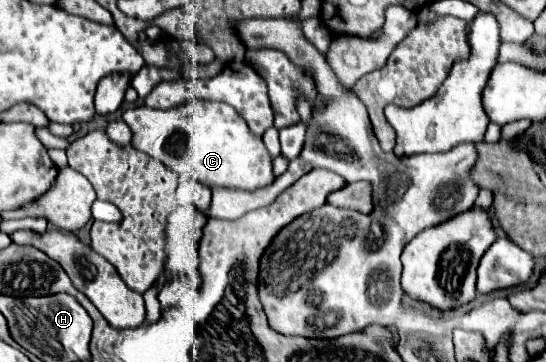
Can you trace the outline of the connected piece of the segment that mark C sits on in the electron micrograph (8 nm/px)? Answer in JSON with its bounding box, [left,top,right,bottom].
[124,100,274,190]

